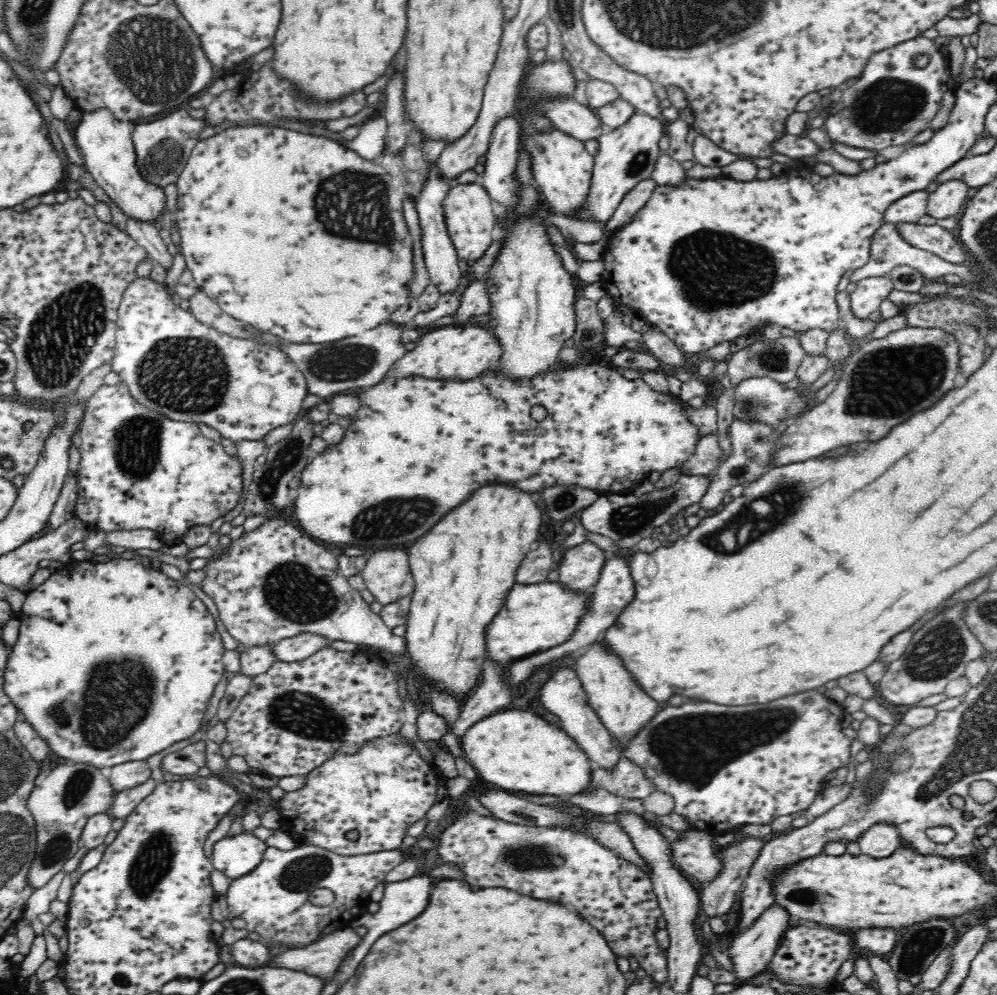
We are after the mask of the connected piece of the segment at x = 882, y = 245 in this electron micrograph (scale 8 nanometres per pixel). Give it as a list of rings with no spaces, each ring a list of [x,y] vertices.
[[[884,223],[873,236],[873,241],[870,248],[869,262],[860,268],[857,268],[851,275],[851,282],[861,281],[870,277],[879,277],[889,274],[891,270],[896,267],[910,266],[916,271],[922,273],[928,280],[937,280],[946,276],[946,274],[957,274],[964,282],[964,284],[976,287],[980,278],[976,274],[972,274],[970,268],[961,266],[960,264],[951,264],[940,259],[935,254],[920,250],[904,241],[898,233],[895,224]]]

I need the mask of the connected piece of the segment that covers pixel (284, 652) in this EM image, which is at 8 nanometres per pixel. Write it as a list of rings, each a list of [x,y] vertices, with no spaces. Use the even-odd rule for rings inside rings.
[[[304,633],[300,636],[279,640],[272,645],[272,653],[274,653],[276,661],[296,662],[312,656],[312,653],[318,652],[320,648],[324,648],[328,644],[328,639],[324,637]]]

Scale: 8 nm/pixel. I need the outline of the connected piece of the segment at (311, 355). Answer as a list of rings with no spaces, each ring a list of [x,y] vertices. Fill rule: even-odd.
[[[388,320],[386,324],[380,324],[378,328],[366,330],[358,336],[324,344],[284,342],[280,348],[303,372],[309,393],[319,397],[332,396],[333,393],[342,394],[378,384],[390,372],[391,366],[407,353],[402,342],[402,332],[409,327]]]

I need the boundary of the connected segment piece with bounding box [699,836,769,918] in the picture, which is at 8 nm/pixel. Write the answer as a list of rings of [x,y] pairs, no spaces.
[[[769,836],[766,838],[740,837],[733,845],[726,847],[724,852],[720,853],[723,860],[721,873],[708,884],[700,885],[700,912],[712,918],[712,916],[722,916],[726,914],[730,908],[736,907],[738,903],[738,893],[742,892],[742,884],[745,883],[746,877],[750,872],[751,866],[758,858],[762,847]]]

